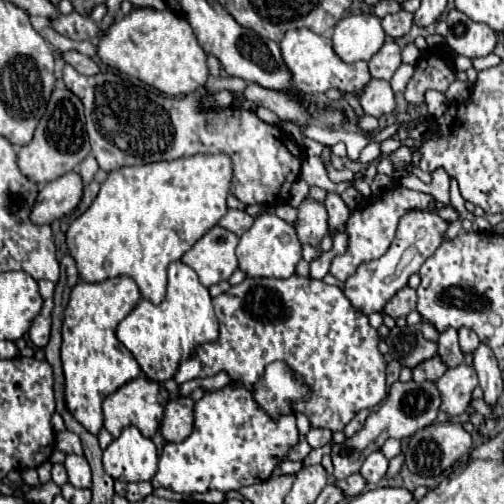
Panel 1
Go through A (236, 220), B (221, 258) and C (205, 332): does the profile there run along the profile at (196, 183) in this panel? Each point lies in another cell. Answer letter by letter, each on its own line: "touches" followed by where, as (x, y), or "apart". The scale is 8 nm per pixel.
A: touches (222, 217)
B: touches (197, 240)
C: touches (166, 286)

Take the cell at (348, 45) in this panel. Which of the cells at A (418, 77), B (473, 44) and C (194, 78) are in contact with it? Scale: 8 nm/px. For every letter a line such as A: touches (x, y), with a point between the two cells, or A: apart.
A: apart
B: apart
C: apart

